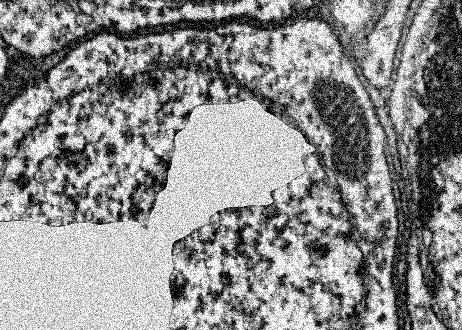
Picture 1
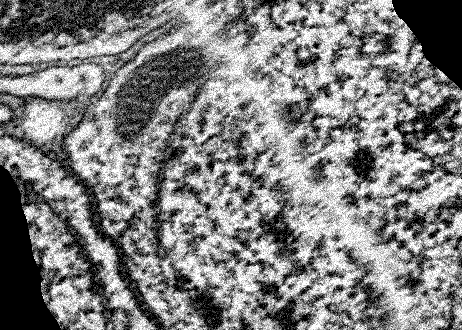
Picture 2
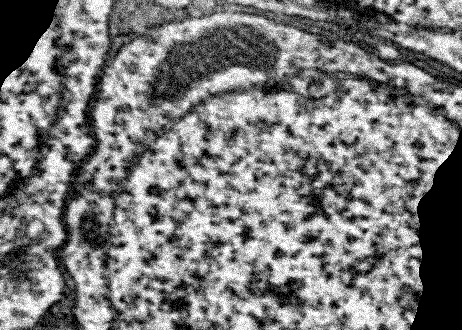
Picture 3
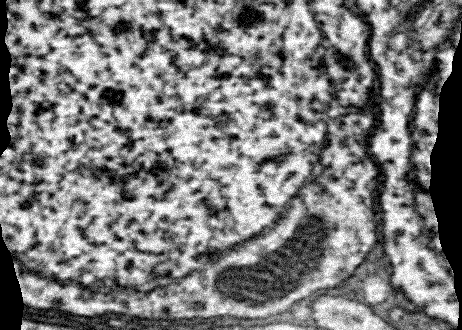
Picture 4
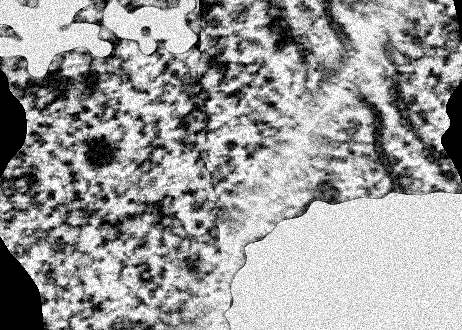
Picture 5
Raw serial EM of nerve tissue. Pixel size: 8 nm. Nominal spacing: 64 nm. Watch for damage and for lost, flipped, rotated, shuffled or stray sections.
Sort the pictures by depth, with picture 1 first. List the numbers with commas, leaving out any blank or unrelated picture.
1, 2, 5, 4, 3

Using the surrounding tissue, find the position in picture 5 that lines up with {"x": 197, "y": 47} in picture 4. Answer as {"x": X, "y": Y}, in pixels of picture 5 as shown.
{"x": 167, "y": 81}

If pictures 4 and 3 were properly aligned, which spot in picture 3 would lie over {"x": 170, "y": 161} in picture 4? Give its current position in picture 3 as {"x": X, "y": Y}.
{"x": 288, "y": 187}

